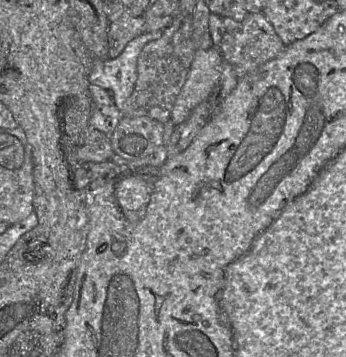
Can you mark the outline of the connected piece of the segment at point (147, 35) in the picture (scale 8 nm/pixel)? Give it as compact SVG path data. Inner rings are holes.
M163 30L144 32L132 39L116 58L93 59L90 84L108 91L116 107L122 112L137 80L138 56L144 45L161 37Z

